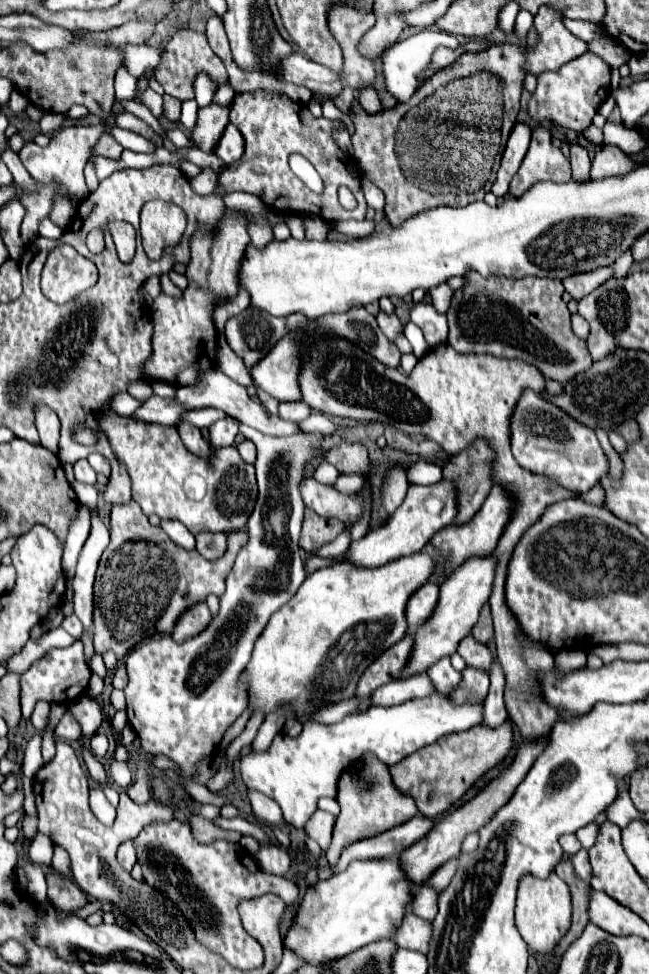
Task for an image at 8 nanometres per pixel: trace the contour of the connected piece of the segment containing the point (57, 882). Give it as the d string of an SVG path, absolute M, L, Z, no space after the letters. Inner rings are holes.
M47 870L45 872L45 878L47 878L47 894L49 894L49 902L53 906L57 906L59 910L77 910L81 906L87 904L87 898L85 894L79 890L79 886L63 876L61 872L55 872L55 870Z

